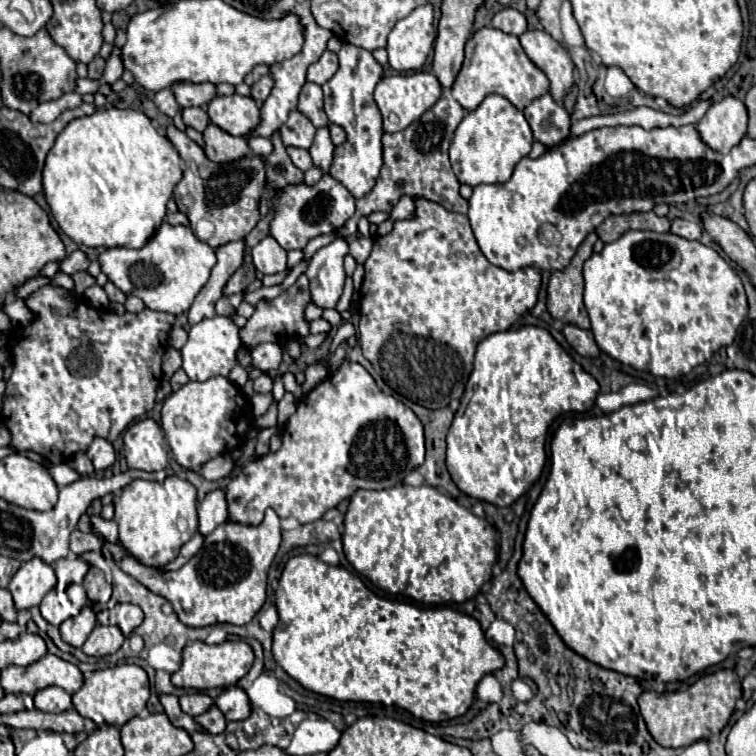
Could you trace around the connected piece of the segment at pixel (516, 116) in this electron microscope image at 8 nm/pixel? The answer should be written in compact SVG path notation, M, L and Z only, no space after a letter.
M491 94L457 126L449 158L461 184L501 184L511 178L515 164L531 152L531 144L533 134L523 112L519 112L507 98Z

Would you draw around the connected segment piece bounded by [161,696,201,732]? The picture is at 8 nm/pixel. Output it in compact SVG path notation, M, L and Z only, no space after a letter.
M161 696L161 704L163 704L165 714L167 714L167 718L171 720L173 726L183 728L183 730L187 730L187 732L191 732L191 730L201 730L201 726L195 722L195 718L189 716L189 714L185 714L185 712L181 710L177 696Z

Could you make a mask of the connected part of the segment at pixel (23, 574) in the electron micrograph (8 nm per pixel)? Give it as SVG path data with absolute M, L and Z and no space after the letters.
M39 558L23 562L21 568L15 572L9 584L9 592L15 600L17 610L29 610L39 606L43 596L55 586L57 578L49 564Z

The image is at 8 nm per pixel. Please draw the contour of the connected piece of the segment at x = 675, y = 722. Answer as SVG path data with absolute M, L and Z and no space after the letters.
M719 670L715 674L699 678L687 692L675 694L643 692L639 696L639 708L657 744L669 748L683 748L697 740L709 740L713 732L721 732L729 724L737 698L741 698L739 676L733 670Z

